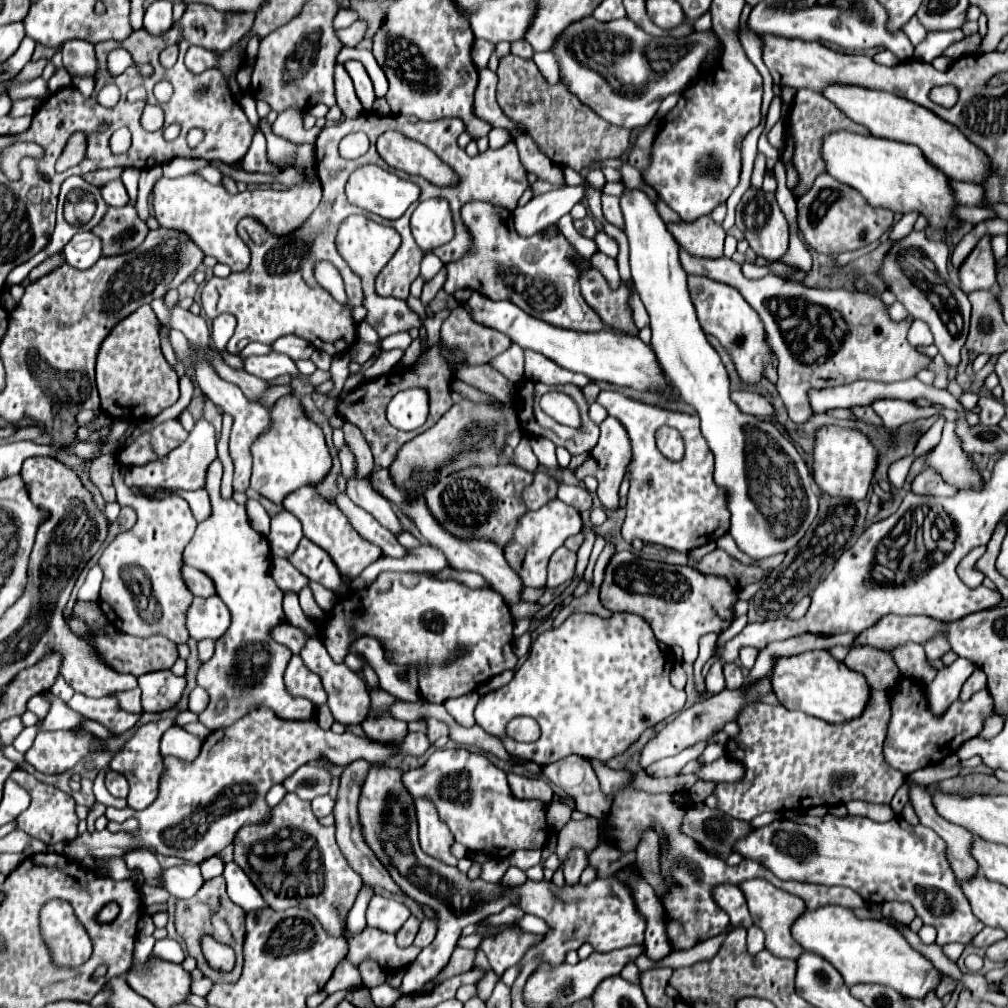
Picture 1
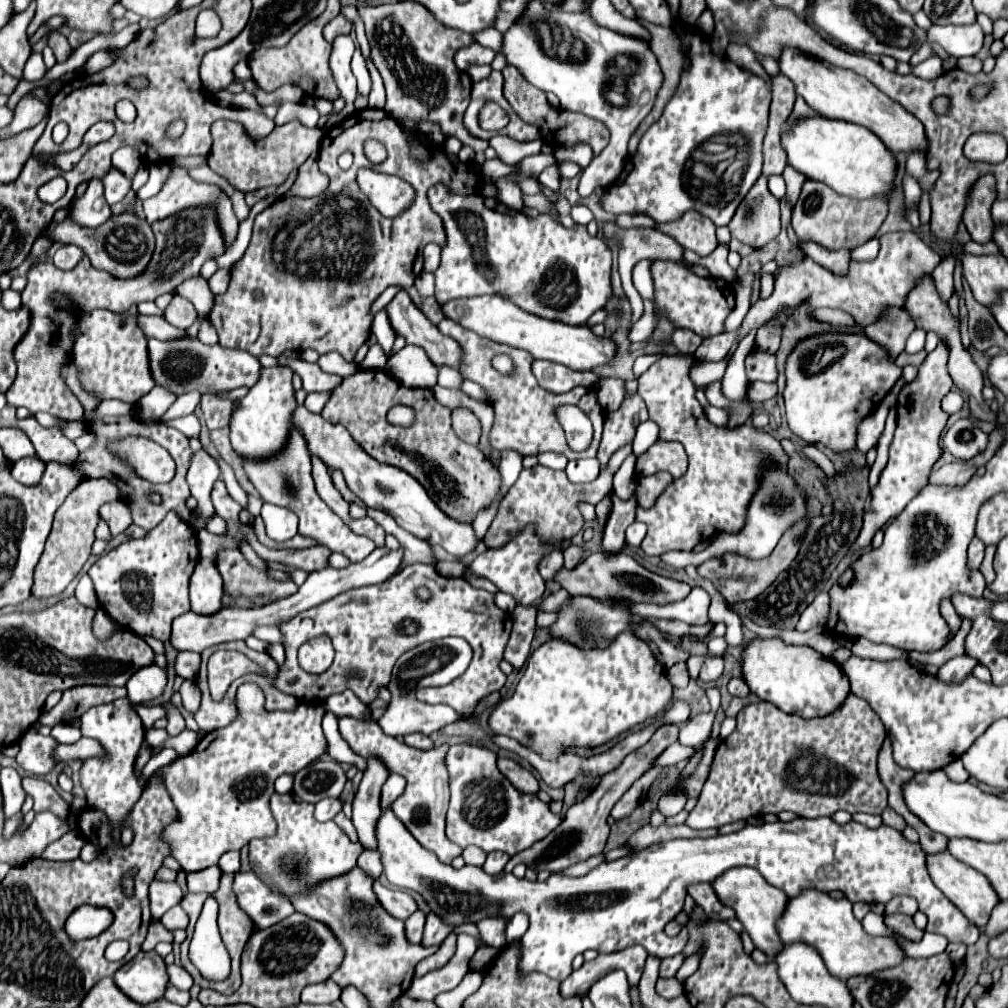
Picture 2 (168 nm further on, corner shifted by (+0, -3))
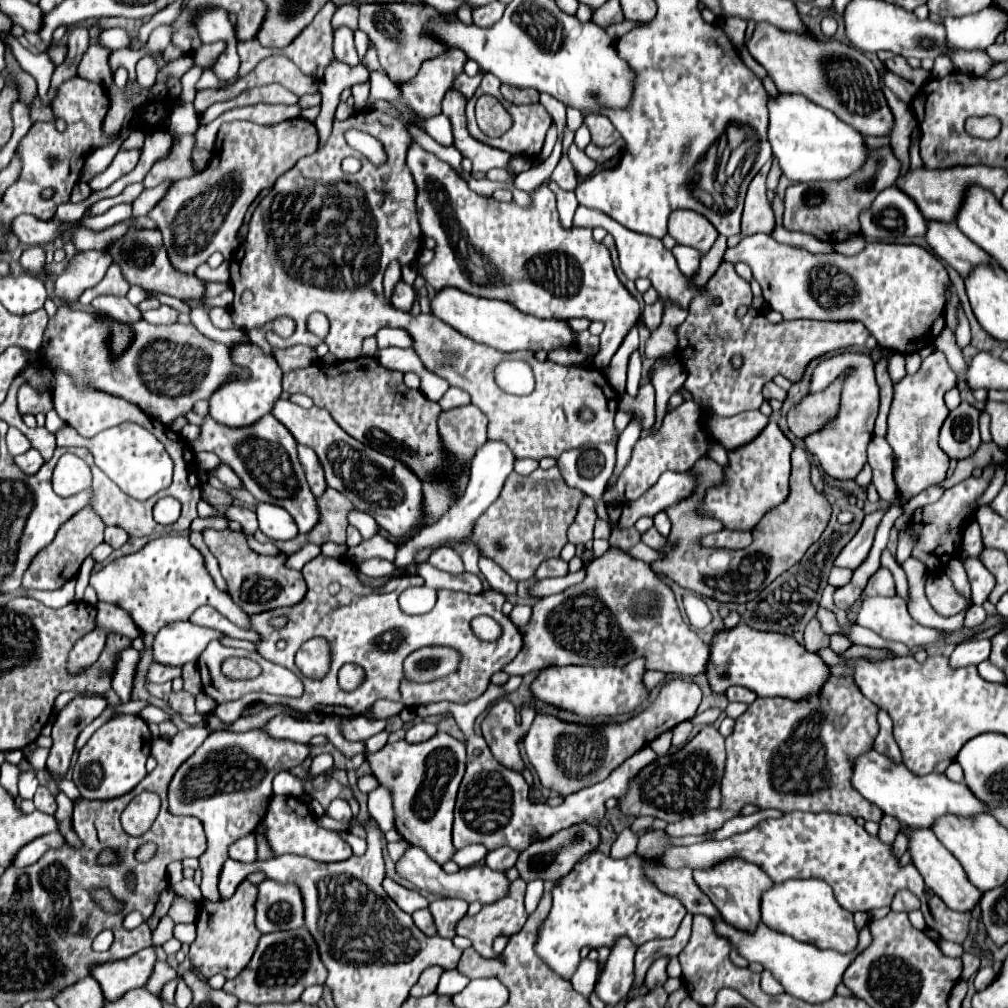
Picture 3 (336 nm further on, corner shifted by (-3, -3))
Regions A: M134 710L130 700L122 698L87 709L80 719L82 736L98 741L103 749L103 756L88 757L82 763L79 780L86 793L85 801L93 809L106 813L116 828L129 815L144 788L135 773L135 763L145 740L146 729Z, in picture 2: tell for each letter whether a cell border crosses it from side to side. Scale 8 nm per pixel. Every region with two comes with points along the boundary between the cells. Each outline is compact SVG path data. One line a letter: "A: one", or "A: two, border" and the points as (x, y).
A: one

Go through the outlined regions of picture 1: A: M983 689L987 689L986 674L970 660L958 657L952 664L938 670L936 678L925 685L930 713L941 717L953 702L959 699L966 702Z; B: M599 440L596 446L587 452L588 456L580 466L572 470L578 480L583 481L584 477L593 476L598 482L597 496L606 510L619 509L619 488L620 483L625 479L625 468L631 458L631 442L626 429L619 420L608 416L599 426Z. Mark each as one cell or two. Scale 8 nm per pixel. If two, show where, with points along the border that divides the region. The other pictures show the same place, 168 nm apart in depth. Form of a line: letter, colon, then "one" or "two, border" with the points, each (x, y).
A: two, border (976, 668), (961, 684), (959, 698)
B: one

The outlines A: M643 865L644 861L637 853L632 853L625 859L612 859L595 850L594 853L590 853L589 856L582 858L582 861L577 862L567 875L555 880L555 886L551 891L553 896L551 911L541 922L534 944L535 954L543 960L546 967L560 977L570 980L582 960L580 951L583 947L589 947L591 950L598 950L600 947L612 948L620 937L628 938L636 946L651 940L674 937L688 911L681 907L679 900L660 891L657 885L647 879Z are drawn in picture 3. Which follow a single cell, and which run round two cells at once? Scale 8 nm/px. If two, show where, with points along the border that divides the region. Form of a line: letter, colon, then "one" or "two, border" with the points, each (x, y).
A: one

